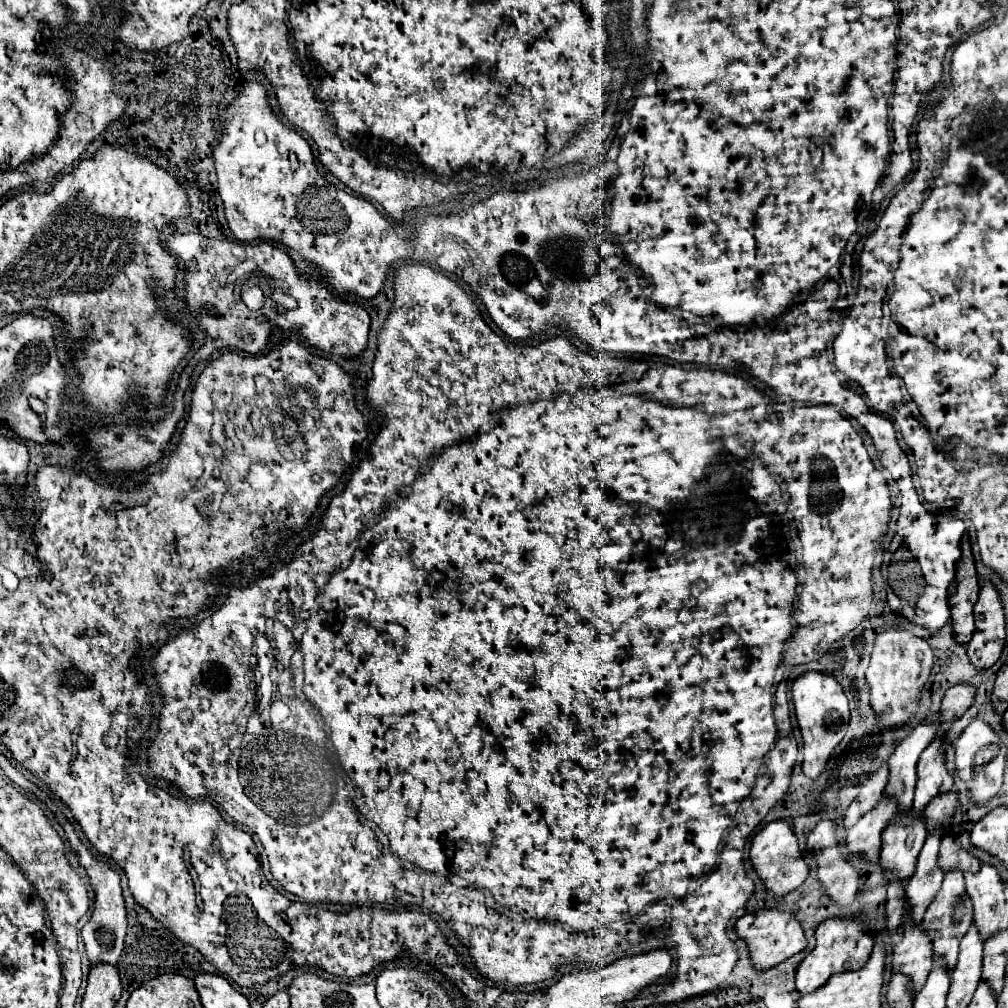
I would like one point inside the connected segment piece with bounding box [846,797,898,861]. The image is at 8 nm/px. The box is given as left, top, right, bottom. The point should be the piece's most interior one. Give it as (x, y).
(864, 838)

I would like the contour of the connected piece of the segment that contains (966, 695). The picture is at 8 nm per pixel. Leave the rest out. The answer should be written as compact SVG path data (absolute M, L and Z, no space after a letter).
M958 683L958 685L950 687L942 699L940 721L948 723L948 721L962 717L974 703L974 697L976 697L976 687L972 683Z

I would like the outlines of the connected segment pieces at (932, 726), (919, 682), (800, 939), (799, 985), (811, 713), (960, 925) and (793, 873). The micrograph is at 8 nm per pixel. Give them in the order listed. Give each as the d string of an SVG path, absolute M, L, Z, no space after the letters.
M920 721L912 733L898 743L894 753L888 759L890 767L890 779L884 789L884 793L892 793L900 801L900 809L912 807L914 787L916 787L916 763L920 753L924 751L924 745L936 737L938 721Z
M882 627L878 631L872 659L866 669L866 679L870 685L870 705L884 723L884 727L898 727L910 721L910 717L916 713L920 689L930 675L932 663L932 647L926 639L916 637L900 627Z
M758 909L736 921L736 933L738 933L738 937L742 937L748 943L750 957L752 957L752 963L756 965L756 969L770 969L770 967L790 959L792 955L800 953L808 945L802 925L794 911Z
M830 917L830 919L822 921L816 927L816 947L798 965L798 971L796 971L796 989L802 995L804 993L812 993L820 985L824 985L824 981L832 973L860 969L860 965L864 965L864 961L868 959L868 953L872 951L872 945L874 945L874 935L866 929L866 923L856 919L856 917L852 917L852 919Z
M806 671L800 677L796 677L792 683L792 701L794 701L794 713L798 719L800 733L802 733L802 741L804 741L802 771L808 777L816 779L824 771L826 761L830 759L836 745L846 735L848 717L850 717L848 699L846 699L840 683L834 677L830 677L826 673L818 673L818 671Z
M950 869L944 873L944 881L940 891L936 893L936 897L932 899L932 903L926 909L924 915L924 929L928 931L928 935L932 937L932 945L934 945L934 953L940 953L940 957L946 957L948 969L952 971L956 965L956 957L958 957L958 943L960 937L968 931L968 925L972 923L972 901L966 893L964 887L964 877L960 869Z
M770 821L766 823L752 839L752 849L750 849L750 861L756 869L756 873L760 875L760 879L764 881L766 889L774 895L774 897L782 897L794 889L798 889L804 879L808 877L808 863L804 859L804 853L798 847L798 839L794 829L784 821Z

